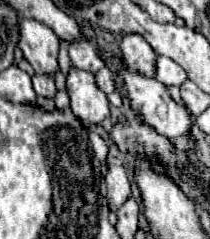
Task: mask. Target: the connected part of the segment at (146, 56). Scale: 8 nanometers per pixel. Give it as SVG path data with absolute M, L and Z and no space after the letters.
M124 35L120 49L122 49L124 63L128 65L130 71L136 71L144 77L156 75L156 53L152 51L152 47L146 43L144 37Z

